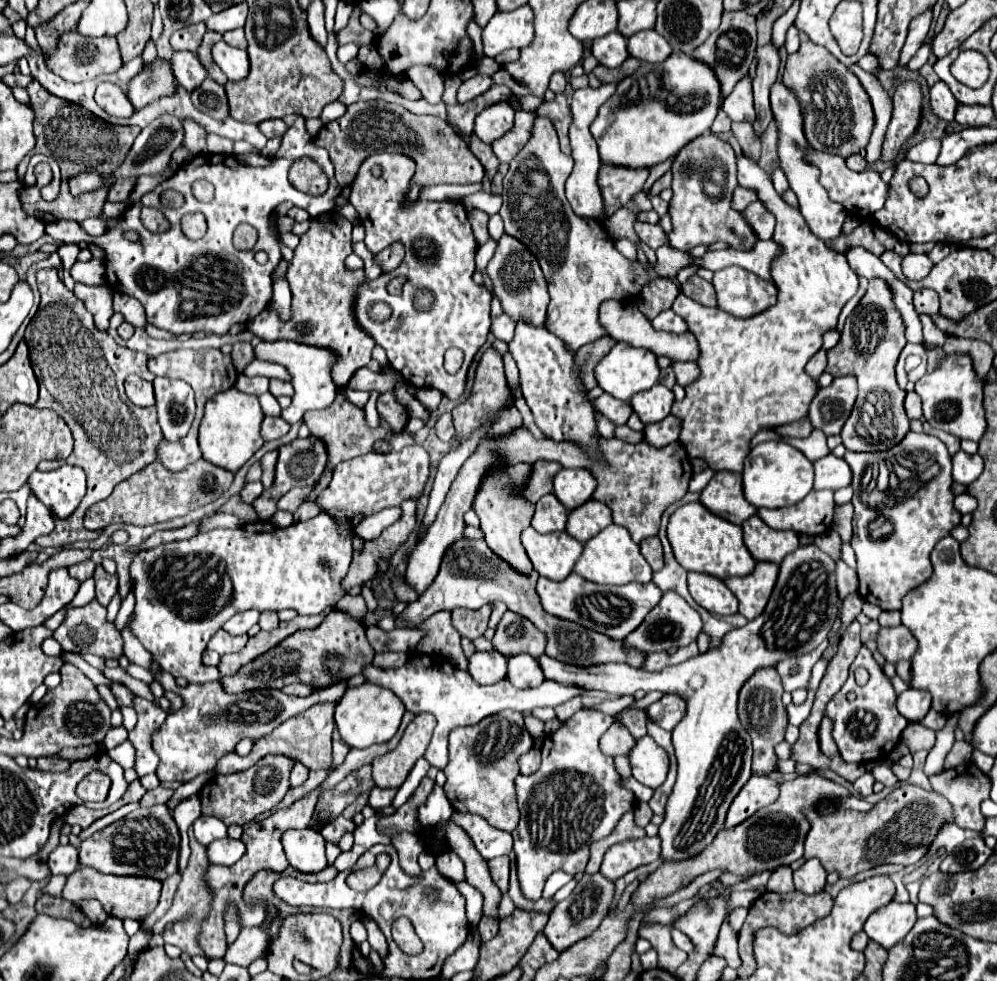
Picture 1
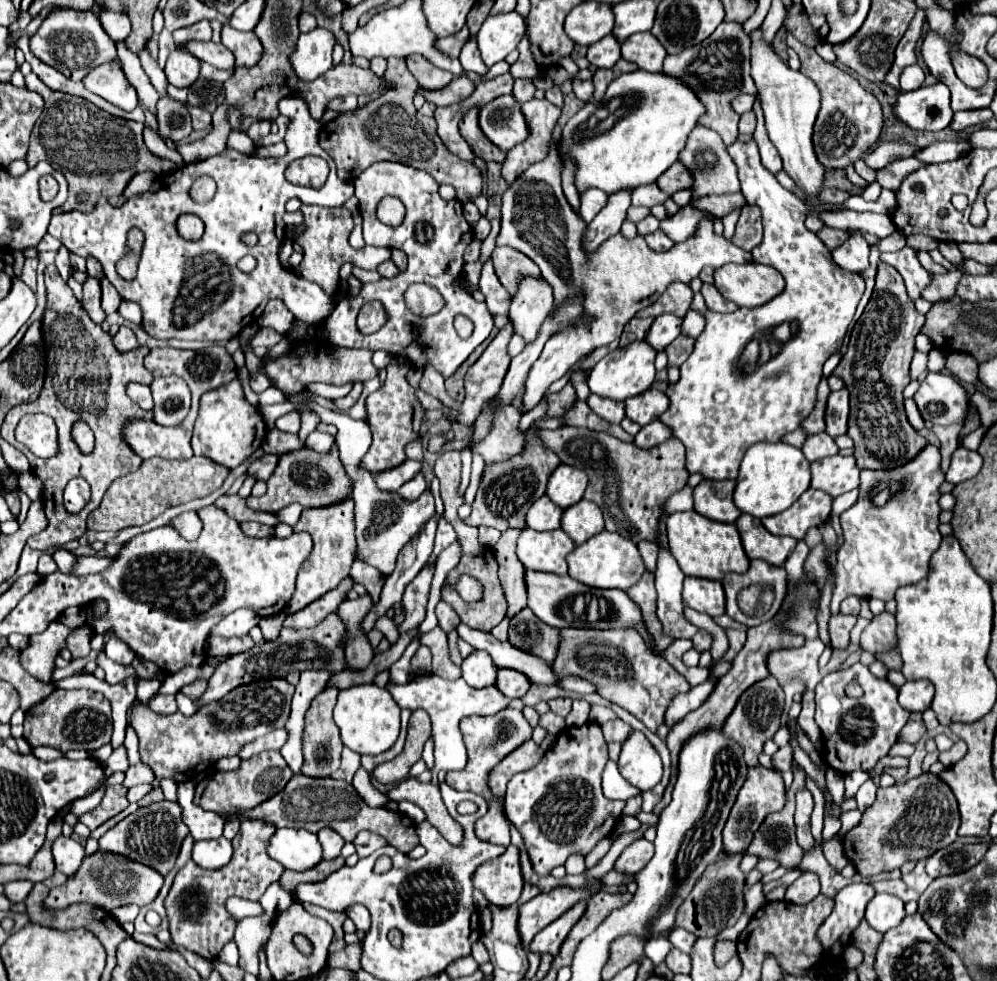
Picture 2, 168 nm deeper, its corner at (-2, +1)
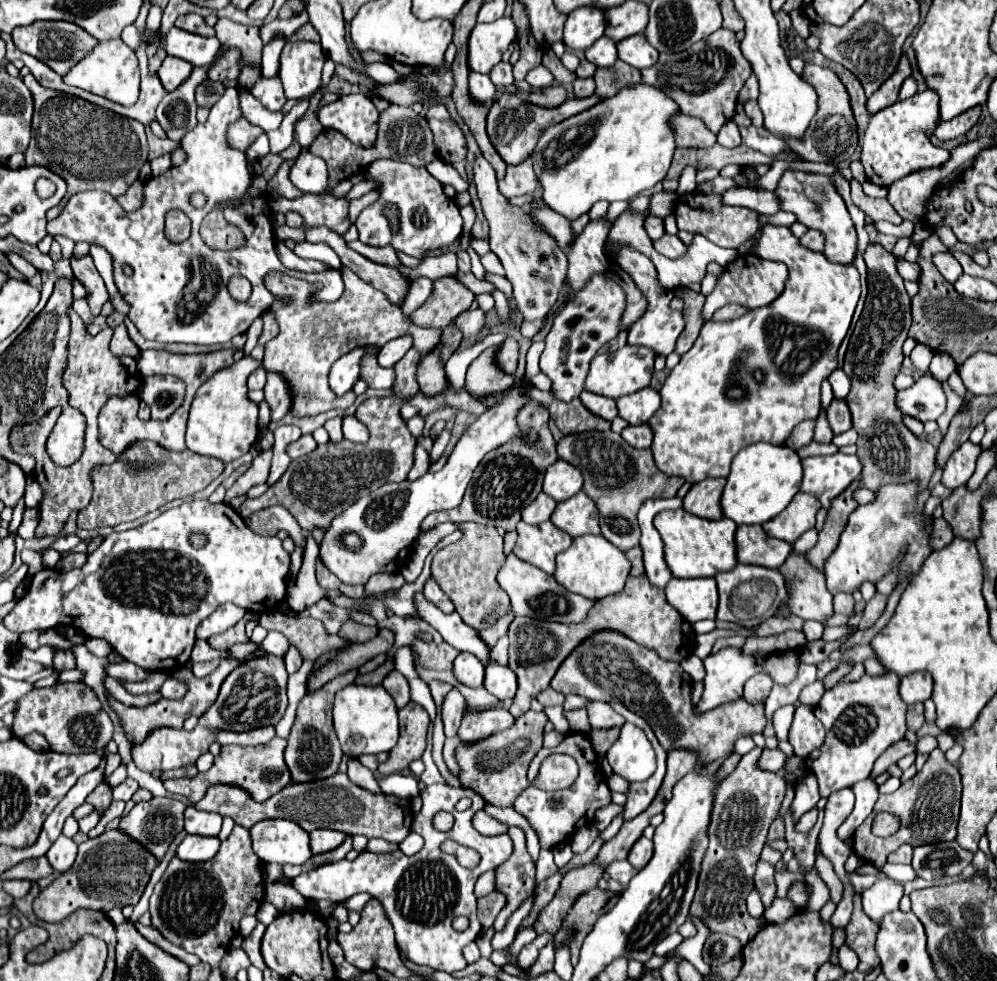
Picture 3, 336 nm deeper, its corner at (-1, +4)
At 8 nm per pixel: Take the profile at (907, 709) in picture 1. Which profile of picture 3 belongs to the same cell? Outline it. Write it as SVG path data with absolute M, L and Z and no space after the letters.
M918 671L918 673L910 673L904 675L900 681L900 697L904 703L912 705L912 703L924 703L926 699L930 699L932 695L932 677L930 673Z

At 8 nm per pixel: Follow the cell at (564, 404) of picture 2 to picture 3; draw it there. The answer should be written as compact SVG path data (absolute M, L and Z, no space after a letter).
M534 401L526 403L518 411L516 419L518 419L518 425L522 429L536 429L538 431L540 441L536 443L536 449L532 449L532 445L520 445L520 441L512 441L512 443L502 445L496 451L488 453L480 461L480 465L476 467L462 503L450 511L430 513L424 519L424 523L420 525L420 533L430 531L438 523L444 523L444 521L454 521L454 523L474 521L474 523L482 523L482 525L502 527L504 531L516 529L522 509L526 505L530 505L536 499L536 495L542 491L542 479L544 479L548 465L552 465L558 459L556 443L554 443L552 433L548 429L548 411L542 405L536 405Z

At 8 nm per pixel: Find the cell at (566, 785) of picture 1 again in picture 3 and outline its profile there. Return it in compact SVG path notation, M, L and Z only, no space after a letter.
M568 733L566 739L558 747L540 749L538 755L530 763L530 771L528 771L528 781L530 783L538 775L538 769L540 769L540 763L544 761L544 757L548 757L552 753L566 753L566 755L572 755L578 761L580 775L578 775L576 783L568 789L562 789L562 791L542 791L534 785L528 785L514 803L514 809L530 821L532 829L536 831L536 835L540 839L542 849L554 849L558 843L568 841L580 827L586 827L594 821L594 813L600 807L606 807L608 803L612 803L610 789L606 785L606 777L602 775L602 771L598 767L598 761L596 761L596 753L594 753L594 749L592 749L592 745L590 745L590 741L584 733Z

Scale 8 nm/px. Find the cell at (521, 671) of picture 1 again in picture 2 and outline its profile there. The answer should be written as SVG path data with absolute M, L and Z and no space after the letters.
M501 668L497 676L497 688L509 698L523 698L531 686L531 680L513 668Z

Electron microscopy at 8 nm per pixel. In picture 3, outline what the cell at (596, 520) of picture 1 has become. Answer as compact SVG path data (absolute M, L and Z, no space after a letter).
M576 493L574 497L556 505L550 521L566 531L570 537L580 537L586 533L600 535L600 517L594 501L584 493Z

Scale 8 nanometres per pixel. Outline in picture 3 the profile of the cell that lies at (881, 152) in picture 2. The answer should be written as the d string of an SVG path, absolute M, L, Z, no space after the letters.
M930 89L924 93L916 93L914 97L906 101L898 101L896 105L890 105L888 109L872 115L862 141L862 165L866 171L868 181L890 187L894 181L932 167L942 167L950 153L942 147L936 147L928 139L928 131L934 131L938 125L938 97Z

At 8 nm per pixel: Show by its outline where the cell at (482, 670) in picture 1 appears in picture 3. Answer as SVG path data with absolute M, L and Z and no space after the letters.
M460 653L454 659L452 673L458 683L468 687L480 687L484 683L484 665L478 657L472 657L470 653Z

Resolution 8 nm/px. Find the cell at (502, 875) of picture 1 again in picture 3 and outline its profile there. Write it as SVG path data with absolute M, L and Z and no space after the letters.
M510 827L508 835L514 841L512 857L496 869L496 889L506 895L506 905L494 921L494 929L502 931L508 917L534 893L536 887L536 865L526 851L526 837L520 827Z

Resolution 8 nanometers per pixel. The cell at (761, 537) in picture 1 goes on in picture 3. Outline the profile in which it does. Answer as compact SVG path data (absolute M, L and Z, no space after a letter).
M740 525L736 531L738 563L778 569L790 553L792 553L792 545L768 537L760 525Z

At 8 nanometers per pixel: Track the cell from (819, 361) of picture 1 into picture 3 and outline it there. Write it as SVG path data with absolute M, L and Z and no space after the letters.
M820 413L818 419L816 419L816 429L814 429L814 441L816 443L830 443L832 441L832 431L830 431L830 425L826 421L826 415Z

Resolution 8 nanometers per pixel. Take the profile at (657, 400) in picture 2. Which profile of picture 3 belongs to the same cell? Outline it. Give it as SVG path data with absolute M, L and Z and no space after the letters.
M646 387L634 395L624 395L620 399L616 399L616 407L618 407L618 415L628 421L630 425L642 425L646 423L660 407L660 395Z

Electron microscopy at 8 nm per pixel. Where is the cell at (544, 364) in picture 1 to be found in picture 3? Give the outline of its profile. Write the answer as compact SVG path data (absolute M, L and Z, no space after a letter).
M478 155L474 161L474 183L478 189L478 199L482 203L484 217L490 227L490 251L500 259L506 269L506 279L514 287L514 299L526 321L544 317L548 309L556 303L562 281L566 277L568 259L566 251L558 247L556 239L542 229L528 209L510 205L510 201L498 191L496 175L492 165Z

